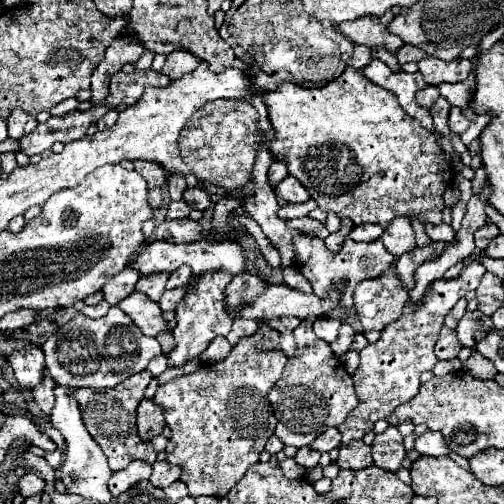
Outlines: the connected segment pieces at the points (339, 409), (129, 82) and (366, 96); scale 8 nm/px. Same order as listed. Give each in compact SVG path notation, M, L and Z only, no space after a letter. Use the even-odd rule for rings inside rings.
M302 322L296 330L294 330L294 338L296 338L296 356L290 358L286 362L284 374L282 378L276 382L276 386L272 386L268 398L272 402L274 414L278 418L278 426L276 426L276 436L288 444L288 446L296 446L302 448L306 444L310 444L318 434L322 434L326 428L330 426L340 426L348 412L358 404L356 394L354 394L354 386L352 386L352 376L346 372L344 362L330 350L330 346L320 340L314 332L312 332L312 322Z
M134 70L132 74L118 72L112 76L110 94L104 100L106 108L124 110L140 100L146 86L168 86L170 78L154 70Z
M346 66L342 76L320 88L302 88L284 82L278 90L264 96L268 116L276 138L270 142L274 158L284 160L292 176L296 176L324 212L336 212L354 224L380 224L384 230L392 218L406 216L418 222L442 224L444 190L448 188L454 168L440 148L436 134L426 130L416 118L408 116L390 90L384 90L362 76L362 72Z

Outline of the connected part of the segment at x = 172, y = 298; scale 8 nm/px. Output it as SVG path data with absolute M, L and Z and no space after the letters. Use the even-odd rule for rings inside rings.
M192 276L192 278L188 280L188 284L184 284L184 286L180 286L180 288L174 288L174 290L166 290L164 296L162 296L162 300L158 302L160 308L162 308L162 310L174 310L174 308L178 306L178 302L186 296L188 288L192 288L192 284L198 282L196 278L198 278L198 276Z

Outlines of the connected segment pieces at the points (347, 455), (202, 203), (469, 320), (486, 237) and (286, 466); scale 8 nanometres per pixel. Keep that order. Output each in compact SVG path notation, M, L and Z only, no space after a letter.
M354 442L352 446L340 446L340 454L334 464L352 470L368 468L372 464L372 450L364 442Z
M188 188L188 190L184 192L184 200L186 200L188 206L194 208L194 210L206 210L206 208L212 206L210 196L208 196L204 190L200 190L200 188Z
M474 310L474 312L466 312L460 320L460 324L456 326L456 332L458 332L458 340L464 348L470 348L474 350L476 344L488 336L488 332L494 330L494 324L492 324L492 318L482 314L480 310Z
M484 224L484 226L478 228L476 234L474 234L476 246L478 246L480 250L484 250L484 248L490 244L490 240L494 240L498 234L500 234L500 230L498 230L494 224Z
M286 458L284 462L280 462L280 470L286 478L300 478L306 474L306 468L302 468L300 464L296 464L292 458Z

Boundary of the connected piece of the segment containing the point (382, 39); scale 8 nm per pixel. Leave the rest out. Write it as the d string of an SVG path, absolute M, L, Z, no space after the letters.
M358 18L354 22L342 22L340 30L354 42L368 48L384 46L390 54L396 54L404 44L398 36L392 36L386 26L386 18Z

